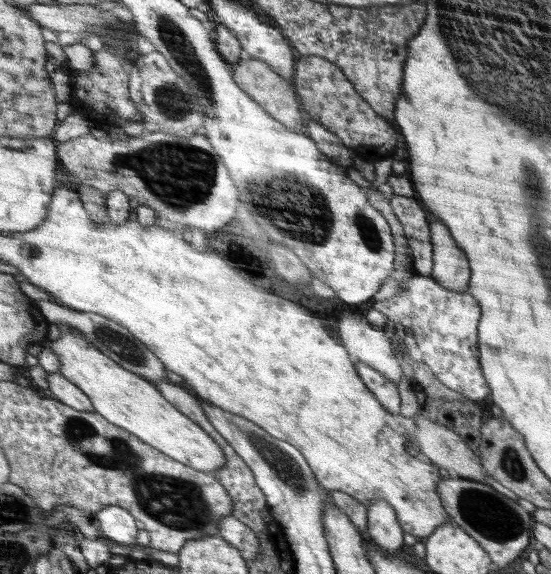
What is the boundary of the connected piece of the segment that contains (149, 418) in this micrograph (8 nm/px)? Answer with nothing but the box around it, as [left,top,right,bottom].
[42,327,229,476]

